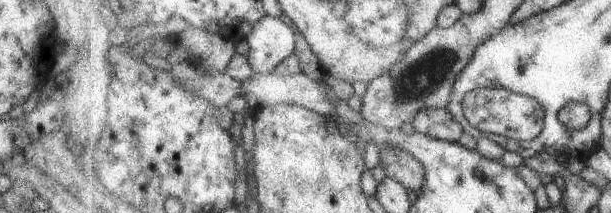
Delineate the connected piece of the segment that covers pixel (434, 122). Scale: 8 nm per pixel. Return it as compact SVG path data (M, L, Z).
M448 108L423 109L412 125L417 132L450 142L459 141L465 133L455 113L451 113Z

